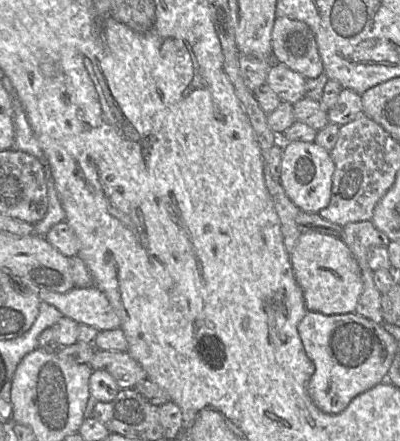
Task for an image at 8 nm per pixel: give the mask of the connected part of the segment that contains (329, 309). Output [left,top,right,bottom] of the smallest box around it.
[291,232,363,315]

